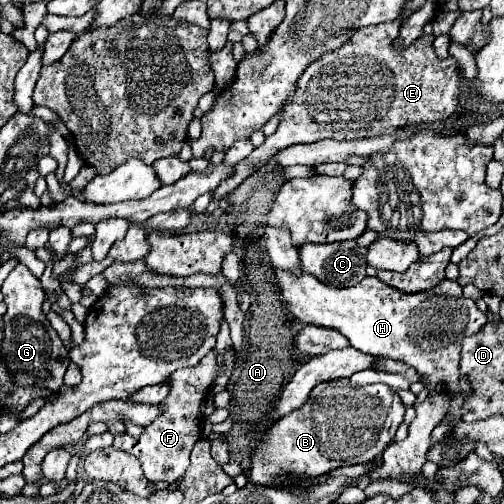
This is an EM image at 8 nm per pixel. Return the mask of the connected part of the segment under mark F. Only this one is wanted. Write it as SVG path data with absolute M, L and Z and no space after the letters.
M212 350L202 362L188 370L176 370L172 374L172 390L168 398L160 404L162 414L144 428L144 434L138 438L132 438L130 434L120 434L114 438L114 448L134 454L142 462L144 476L152 482L176 482L188 468L190 462L190 450L200 438L202 428L202 414L200 408L210 394L210 386L216 380L216 352Z

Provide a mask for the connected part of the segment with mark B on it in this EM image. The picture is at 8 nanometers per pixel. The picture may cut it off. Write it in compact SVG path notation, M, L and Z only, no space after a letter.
M348 378L330 380L314 386L310 398L304 406L280 418L272 428L264 434L262 444L252 454L250 482L262 486L280 486L290 478L316 478L328 474L334 468L350 466L350 464L366 464L378 458L386 446L394 440L398 426L404 420L404 404L400 396L386 384L370 384L370 386L350 386Z

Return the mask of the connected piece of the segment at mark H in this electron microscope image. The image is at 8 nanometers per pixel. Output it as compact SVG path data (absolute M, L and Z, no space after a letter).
M274 270L274 276L280 292L284 294L288 312L298 322L338 330L348 338L352 348L364 354L406 362L422 374L422 382L426 382L430 390L434 390L438 382L444 382L452 394L448 416L460 420L460 408L470 394L468 378L460 376L460 336L476 334L488 318L478 310L474 300L462 294L462 286L458 282L444 280L428 292L404 294L400 290L392 290L374 276L366 276L352 288L326 286L308 272L294 274L288 270Z

